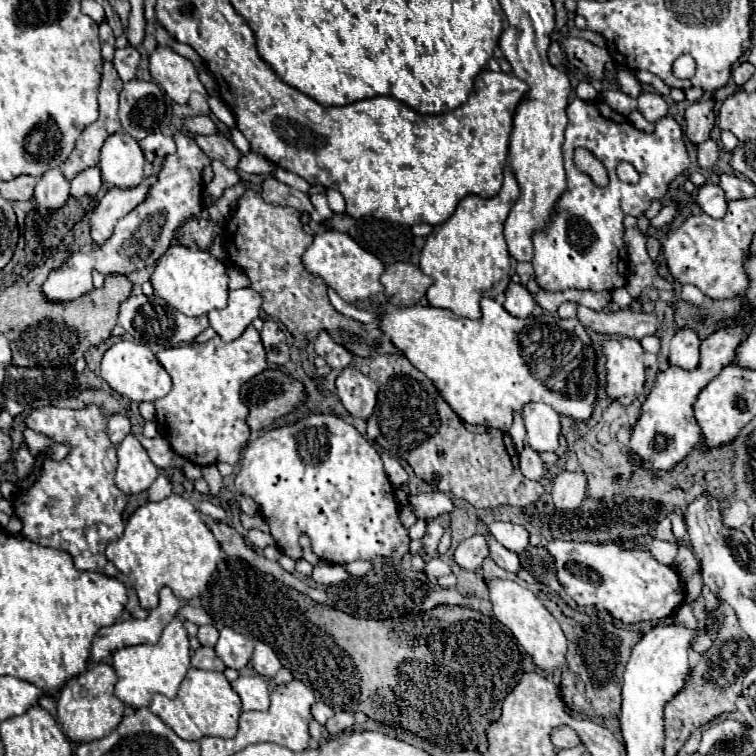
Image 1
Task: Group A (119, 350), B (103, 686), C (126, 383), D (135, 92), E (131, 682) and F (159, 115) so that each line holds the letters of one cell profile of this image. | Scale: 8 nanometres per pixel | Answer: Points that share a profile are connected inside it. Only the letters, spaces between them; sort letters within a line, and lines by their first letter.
A C
B
D F
E

